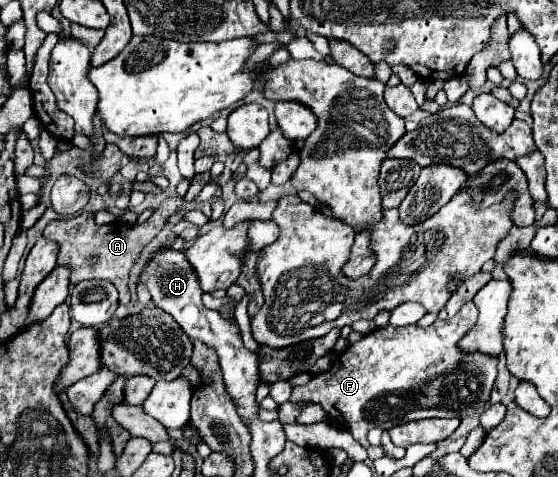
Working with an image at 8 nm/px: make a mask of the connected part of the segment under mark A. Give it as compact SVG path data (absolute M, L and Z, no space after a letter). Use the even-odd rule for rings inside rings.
M172 197L168 201L164 201L160 205L160 209L144 223L140 225L126 225L122 221L114 221L110 225L98 225L94 221L92 211L82 211L70 219L54 219L46 225L44 229L44 239L56 241L60 245L60 253L58 253L58 265L70 265L72 273L70 283L76 285L78 282L87 279L110 279L119 293L119 304L126 304L130 299L130 291L128 291L128 273L130 267L134 265L134 261L138 259L138 253L144 249L144 245L158 235L160 227L164 225L164 221L168 219L168 215L172 215L174 211L178 211L182 207L182 199L180 197ZM96 255L98 263L92 267L88 265L88 257Z

